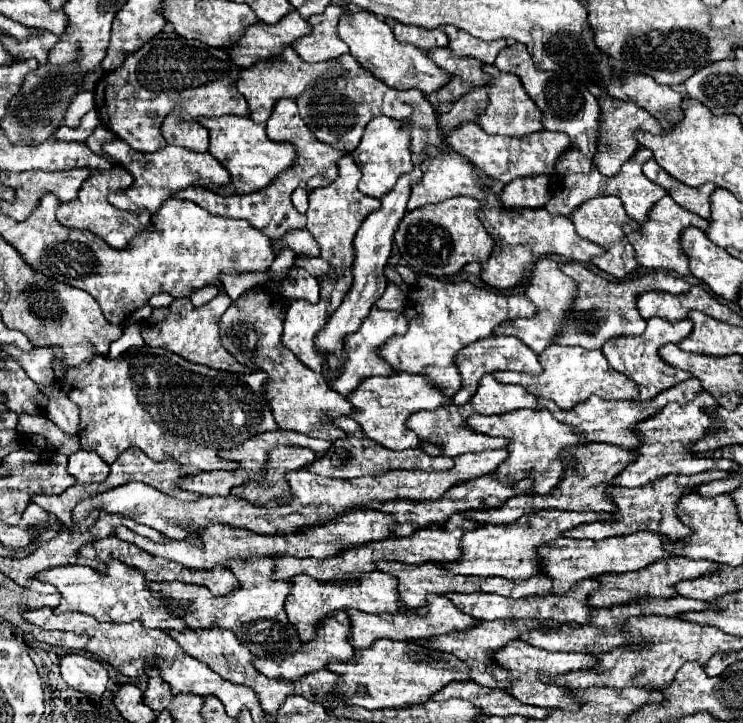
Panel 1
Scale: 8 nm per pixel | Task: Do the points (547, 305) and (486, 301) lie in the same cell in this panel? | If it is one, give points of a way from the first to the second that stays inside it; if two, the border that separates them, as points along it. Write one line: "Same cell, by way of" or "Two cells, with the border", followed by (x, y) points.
Two cells, with the border (506, 322), (519, 318), (531, 319), (536, 315), (538, 307), (536, 307), (536, 304), (531, 299), (526, 297), (525, 293)

